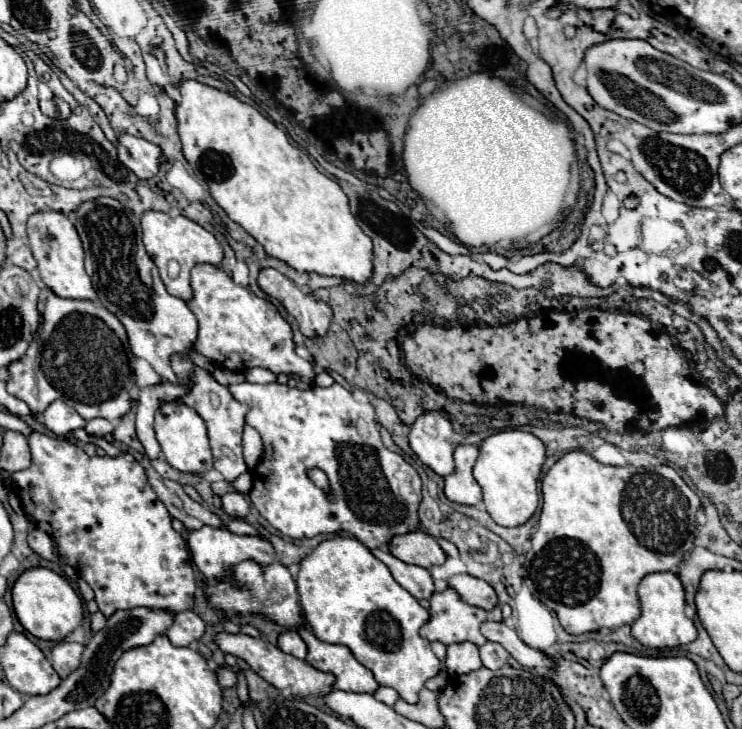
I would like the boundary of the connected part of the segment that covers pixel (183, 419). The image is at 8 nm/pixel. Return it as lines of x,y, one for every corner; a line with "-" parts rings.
166,403
156,411
156,421
154,421
154,431
156,439
162,447
162,453
166,461
182,471
182,473
206,473
212,469
212,451
208,445
208,435
206,435
206,425
200,419
196,411
186,407
184,403

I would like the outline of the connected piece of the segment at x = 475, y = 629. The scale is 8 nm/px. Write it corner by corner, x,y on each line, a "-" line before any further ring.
446,589
430,597
430,619
420,629
420,635
428,641
440,641
444,645
472,641
484,645
486,637
480,633
480,625
488,621
488,611
476,609
476,605
464,605
456,597
456,589

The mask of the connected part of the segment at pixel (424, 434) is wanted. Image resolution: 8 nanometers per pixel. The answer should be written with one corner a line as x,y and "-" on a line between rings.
438,411
422,413
410,431
410,447
434,473
446,477
454,469
454,445
450,437
454,435
452,423

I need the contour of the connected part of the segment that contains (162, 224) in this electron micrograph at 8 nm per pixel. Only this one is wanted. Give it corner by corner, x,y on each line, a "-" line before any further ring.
146,211
140,217
140,227
142,227
142,233
144,233
142,239
144,239
144,245
146,245
146,251
148,251
150,259
156,263
168,293
172,293
172,295
176,295
184,301
188,301
192,297
190,269
196,263
220,265
220,261
224,257
222,247
216,241
216,237
184,215
178,215
178,217
172,219
168,213
162,213
162,211

